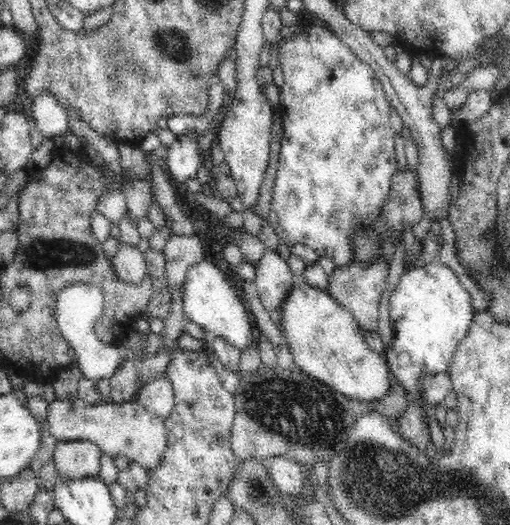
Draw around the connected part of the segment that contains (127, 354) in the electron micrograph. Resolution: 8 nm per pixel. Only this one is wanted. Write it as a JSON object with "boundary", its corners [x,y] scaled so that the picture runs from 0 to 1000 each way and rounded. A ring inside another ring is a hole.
{"boundary":[[[141,539],[125,547],[112,564],[114,587],[110,589],[112,613],[120,640],[129,653],[145,667],[149,701],[161,722],[180,724],[184,730],[200,724],[216,724],[235,697],[247,690],[269,690],[275,693],[282,682],[302,682],[325,665],[325,638],[294,634],[286,657],[271,665],[251,661],[243,651],[227,655],[200,651],[188,638],[186,615],[202,598],[204,566],[196,547],[169,539]]]}

